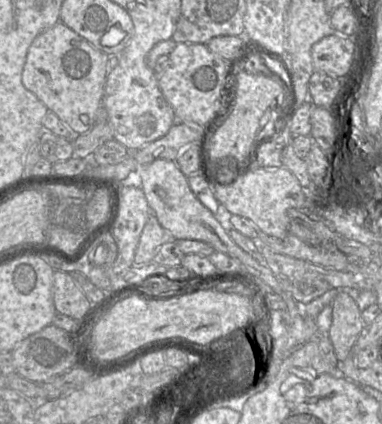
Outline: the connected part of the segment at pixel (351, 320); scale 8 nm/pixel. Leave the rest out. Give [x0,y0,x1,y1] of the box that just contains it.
[328,291,364,363]

